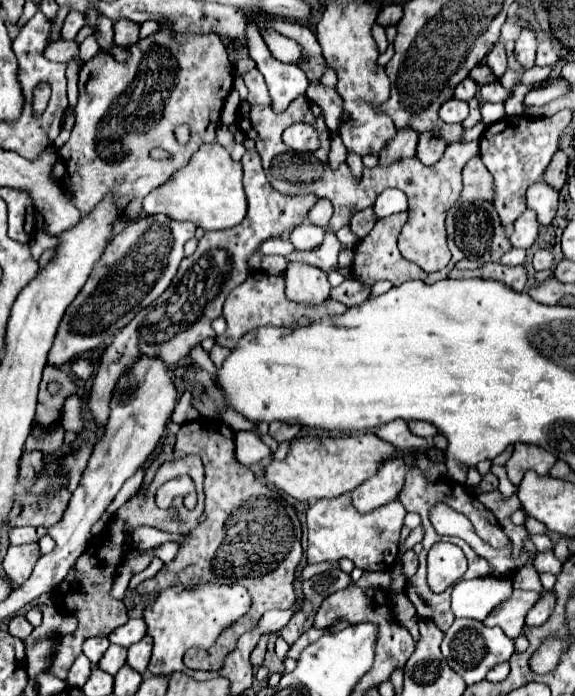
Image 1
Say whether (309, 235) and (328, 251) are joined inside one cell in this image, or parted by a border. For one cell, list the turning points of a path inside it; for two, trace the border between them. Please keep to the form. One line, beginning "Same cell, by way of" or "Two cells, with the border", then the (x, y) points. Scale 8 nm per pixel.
Two cells, with the border (296, 250), (311, 251), (312, 249), (317, 249), (322, 244), (322, 241), (324, 240), (325, 234), (327, 232)

